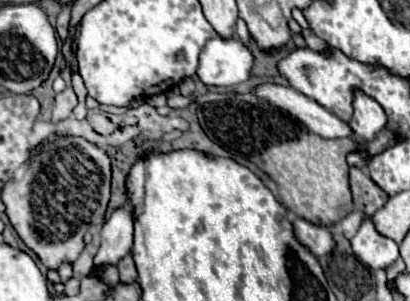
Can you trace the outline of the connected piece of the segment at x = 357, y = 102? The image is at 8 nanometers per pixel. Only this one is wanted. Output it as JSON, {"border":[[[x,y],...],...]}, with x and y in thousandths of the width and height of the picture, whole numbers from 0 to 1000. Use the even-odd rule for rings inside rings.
{"border":[[[863,306],[863,379],[849,419],[859,425],[859,458],[883,485],[917,458],[917,445],[941,419],[941,379],[917,332],[883,306]]]}

